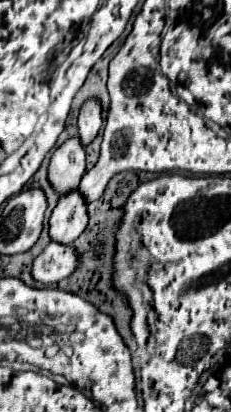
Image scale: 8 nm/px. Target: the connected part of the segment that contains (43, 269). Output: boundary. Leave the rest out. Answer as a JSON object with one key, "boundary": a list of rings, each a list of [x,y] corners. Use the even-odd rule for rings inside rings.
{"boundary":[[[53,241],[33,261],[31,275],[43,285],[53,285],[69,277],[69,273],[73,273],[77,265],[81,265],[81,255],[77,253],[77,249],[73,245],[57,245]]]}

